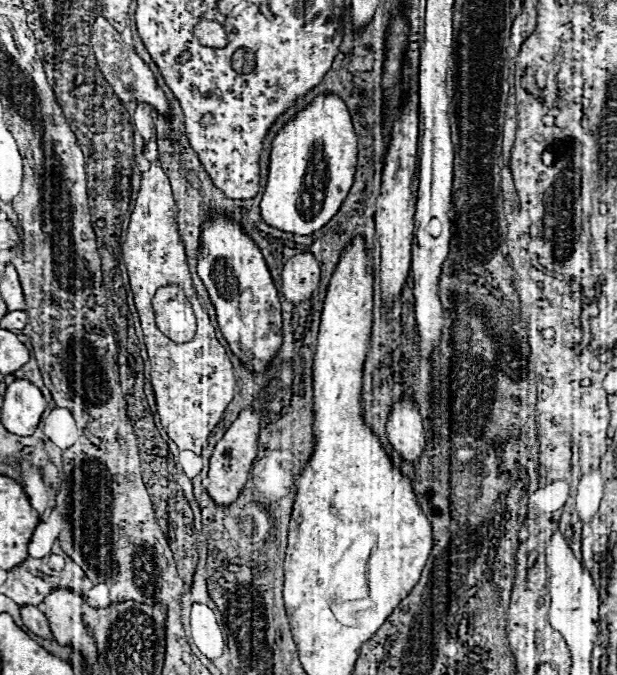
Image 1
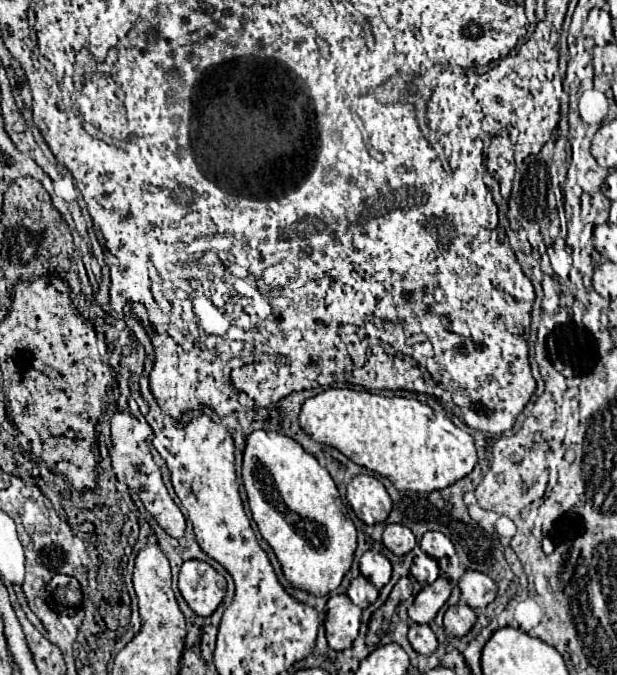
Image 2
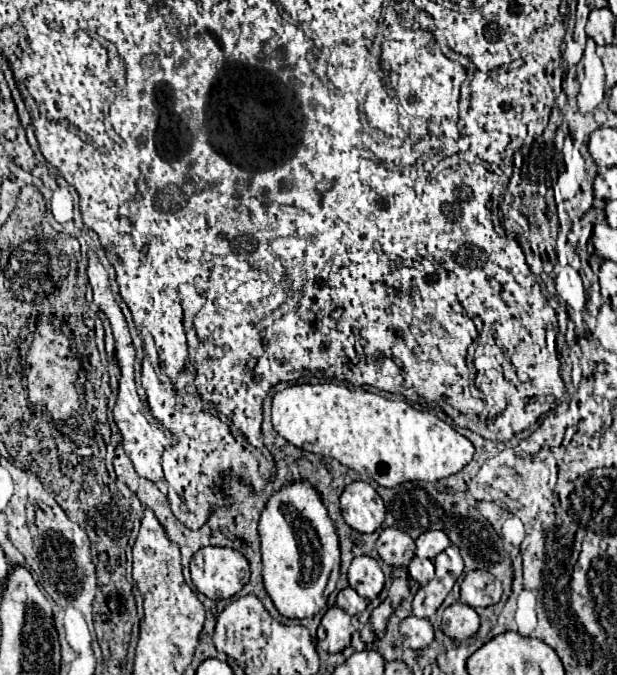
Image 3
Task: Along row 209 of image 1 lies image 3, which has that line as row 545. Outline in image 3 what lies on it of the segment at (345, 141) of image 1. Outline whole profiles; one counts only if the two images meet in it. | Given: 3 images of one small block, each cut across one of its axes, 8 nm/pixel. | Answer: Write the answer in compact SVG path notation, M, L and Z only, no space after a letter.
M294 480L282 486L278 492L274 492L260 514L258 524L260 544L262 544L262 564L264 564L264 586L268 596L272 598L278 612L292 620L302 620L308 616L318 614L322 608L326 608L326 584L330 574L334 572L334 580L338 580L340 574L340 544L336 534L336 524L332 522L318 490L308 480Z

